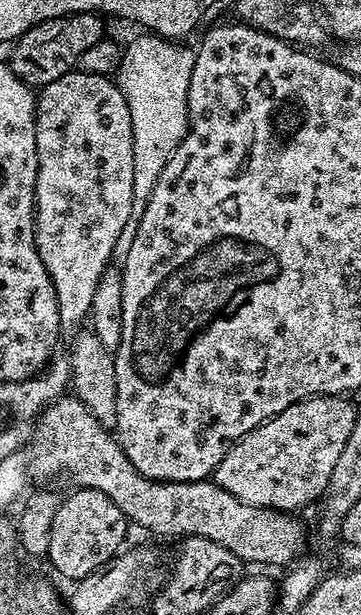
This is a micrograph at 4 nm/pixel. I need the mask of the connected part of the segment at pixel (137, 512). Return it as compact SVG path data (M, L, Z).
M64 394L55 400L47 408L43 409L43 412L39 416L39 419L35 422L35 428L31 432L31 439L27 441L25 445L25 463L27 466L28 479L32 482L39 482L35 484L49 484L49 481L65 475L70 478L73 482L72 485L81 488L99 489L107 498L111 498L114 503L118 506L123 514L127 517L130 523L139 524L141 527L159 535L159 536L176 536L176 538L182 538L185 536L205 537L211 541L217 541L219 545L225 546L227 550L238 556L239 560L245 564L283 564L282 566L290 566L295 563L296 560L300 559L304 555L305 549L303 547L307 544L307 532L302 528L301 525L295 521L294 515L286 512L278 512L272 508L249 506L248 503L241 502L240 499L234 498L233 495L229 494L228 491L221 490L220 487L215 485L214 481L211 480L190 480L189 482L173 482L158 481L145 478L141 473L133 466L133 462L129 462L129 458L123 453L123 447L119 444L118 440L115 439L114 435L108 429L103 428L99 425L97 420L93 418L93 414L89 414L89 410L76 398L73 394Z

